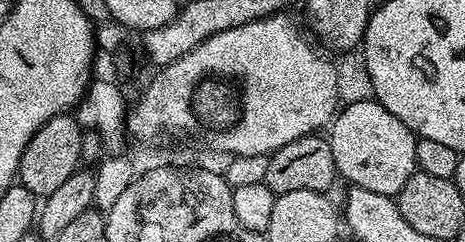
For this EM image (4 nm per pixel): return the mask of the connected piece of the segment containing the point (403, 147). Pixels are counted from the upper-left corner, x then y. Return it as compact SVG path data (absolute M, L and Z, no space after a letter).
M378 101L352 102L339 108L328 129L328 140L332 147L332 159L339 178L342 177L355 189L376 191L376 195L397 198L418 169L416 163L416 134L400 123L392 111Z

